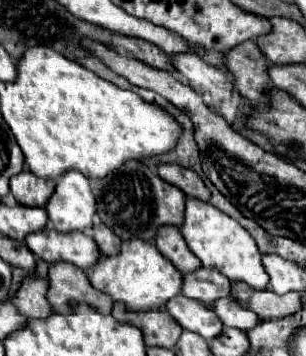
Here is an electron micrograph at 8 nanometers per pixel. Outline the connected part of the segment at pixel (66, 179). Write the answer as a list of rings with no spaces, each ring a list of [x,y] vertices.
[[[67,171],[67,175],[57,181],[57,189],[51,201],[47,201],[45,211],[57,231],[89,233],[93,227],[93,215],[97,213],[97,201],[89,179],[81,171]]]

